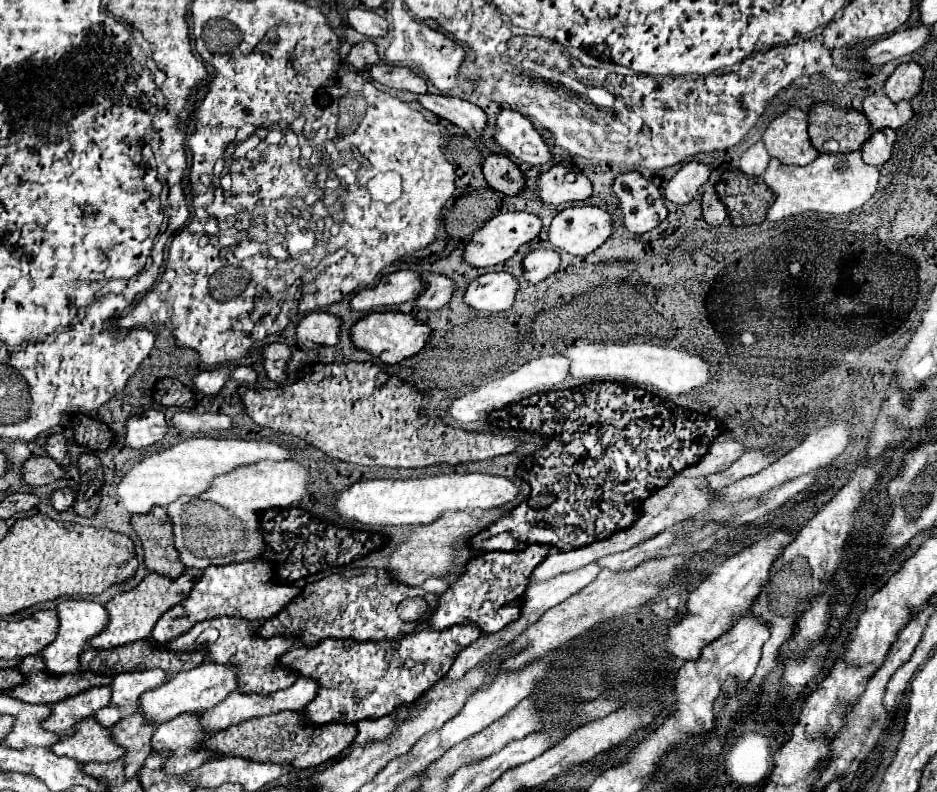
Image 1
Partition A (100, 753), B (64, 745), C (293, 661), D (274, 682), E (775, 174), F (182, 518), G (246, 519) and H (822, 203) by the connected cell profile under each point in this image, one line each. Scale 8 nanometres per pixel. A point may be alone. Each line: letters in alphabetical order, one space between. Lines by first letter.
A B
C
D
E H
F G

